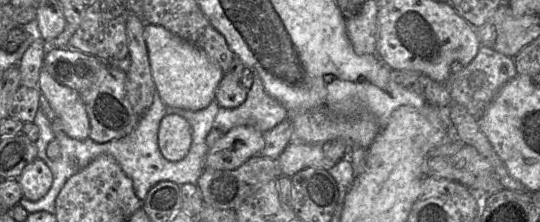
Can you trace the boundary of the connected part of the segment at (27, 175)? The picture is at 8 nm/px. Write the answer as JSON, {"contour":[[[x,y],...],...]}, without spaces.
{"contour":[[[37,157],[26,166],[18,181],[22,188],[23,197],[36,202],[50,190],[53,183],[53,174],[48,165]]]}

